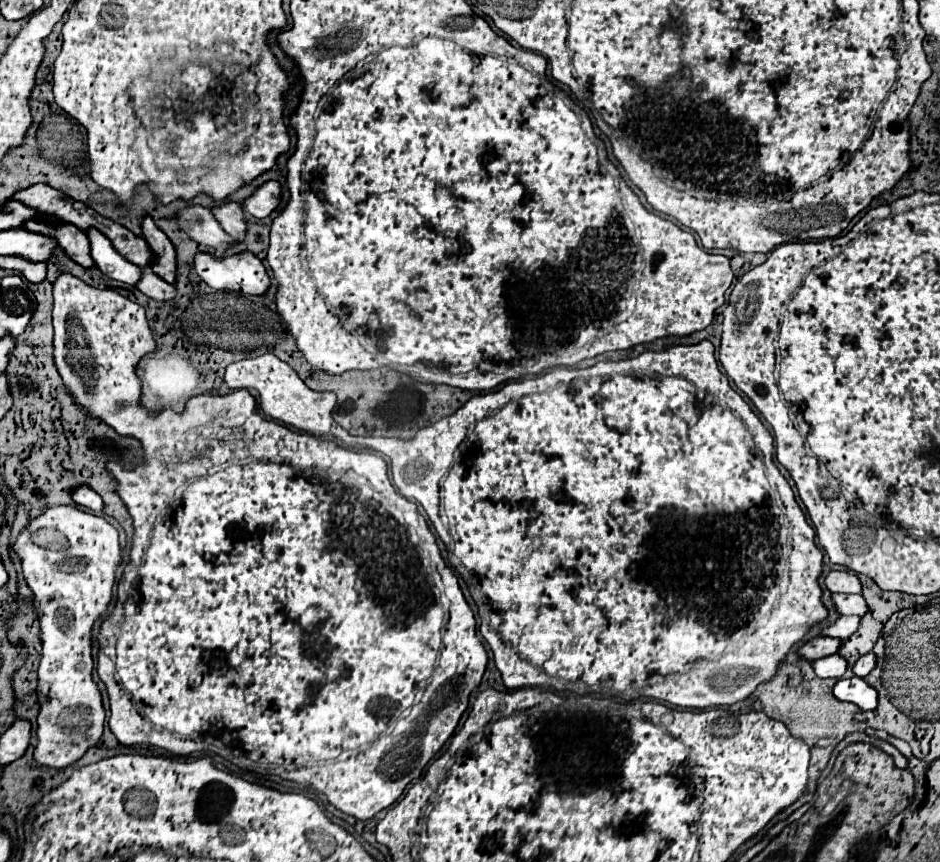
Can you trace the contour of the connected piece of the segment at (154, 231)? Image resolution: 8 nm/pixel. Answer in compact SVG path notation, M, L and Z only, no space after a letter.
M143 216L141 230L143 230L143 238L147 240L147 244L151 246L155 254L155 262L151 264L151 270L155 270L163 280L173 284L175 282L175 248L171 240L165 236L165 232L161 232L155 226L151 216Z

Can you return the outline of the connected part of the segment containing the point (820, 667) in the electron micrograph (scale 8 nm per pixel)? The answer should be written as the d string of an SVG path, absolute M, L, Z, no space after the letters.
M833 654L827 658L815 660L813 668L819 678L841 678L847 672L847 660L839 654Z

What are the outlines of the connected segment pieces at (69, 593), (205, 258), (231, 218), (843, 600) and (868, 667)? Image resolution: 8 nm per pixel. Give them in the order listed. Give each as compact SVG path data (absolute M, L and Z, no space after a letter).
M55 506L43 512L39 518L29 522L29 526L19 534L13 550L23 560L23 576L33 590L35 608L41 620L41 642L43 658L39 664L39 718L37 718L37 746L35 760L51 768L67 768L75 764L89 748L97 746L103 724L105 710L101 702L101 692L93 680L93 640L91 630L95 620L107 612L113 600L115 572L121 564L119 532L101 516L89 514L77 506Z
M247 250L223 258L217 258L209 252L197 252L193 266L199 278L205 280L213 290L261 296L271 284L261 260Z
M225 200L225 202L215 204L211 208L211 212L229 236L233 236L235 240L243 240L243 236L245 236L245 214L243 214L241 204Z
M833 594L833 602L839 610L839 614L857 614L865 616L867 602L861 594Z
M871 652L871 654L865 654L863 658L859 658L859 660L855 662L853 672L855 672L855 676L863 678L863 676L867 676L867 674L875 668L875 664L877 664L877 656L875 656L873 652Z

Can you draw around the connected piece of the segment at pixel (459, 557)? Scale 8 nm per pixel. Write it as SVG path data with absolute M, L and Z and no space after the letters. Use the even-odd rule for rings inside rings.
M709 340L691 346L673 346L663 352L643 352L636 358L619 361L613 361L614 352L621 351L603 352L593 358L581 360L574 366L552 366L551 370L537 376L501 383L491 390L473 396L455 414L441 418L435 424L419 430L417 436L409 442L399 438L351 436L331 418L331 410L337 404L335 394L315 392L307 388L303 380L295 374L295 370L273 354L263 354L257 358L229 364L225 370L225 384L231 390L247 388L255 392L261 410L273 420L295 426L297 430L313 436L331 436L351 450L373 448L391 462L391 474L395 486L405 498L423 506L431 524L435 526L435 532L439 534L439 538L443 540L449 552L449 562L463 576L471 592L471 598L479 606L479 614L487 614L487 632L481 634L491 646L495 656L495 666L499 668L503 684L509 690L549 688L579 696L596 694L602 697L618 697L626 702L640 697L653 698L659 702L669 702L679 708L715 708L715 706L731 706L743 702L745 698L751 696L751 692L759 684L775 678L789 650L805 638L811 626L827 620L829 612L821 600L823 590L819 586L819 576L823 572L823 552L817 548L815 531L807 524L803 510L795 502L795 494L789 482L785 480L785 476L779 474L779 469L773 460L775 453L773 436L765 430L765 426L751 410L751 406L729 386L727 376L719 372L713 354L715 348ZM681 592L683 592L683 616L679 602ZM477 596L483 596L485 600L477 602Z

